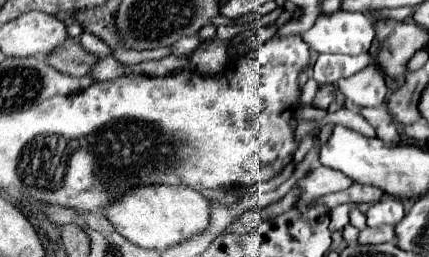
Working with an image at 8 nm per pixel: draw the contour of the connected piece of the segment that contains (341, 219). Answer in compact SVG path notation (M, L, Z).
M343 204L331 210L331 230L341 230L349 222L349 208L351 204Z

